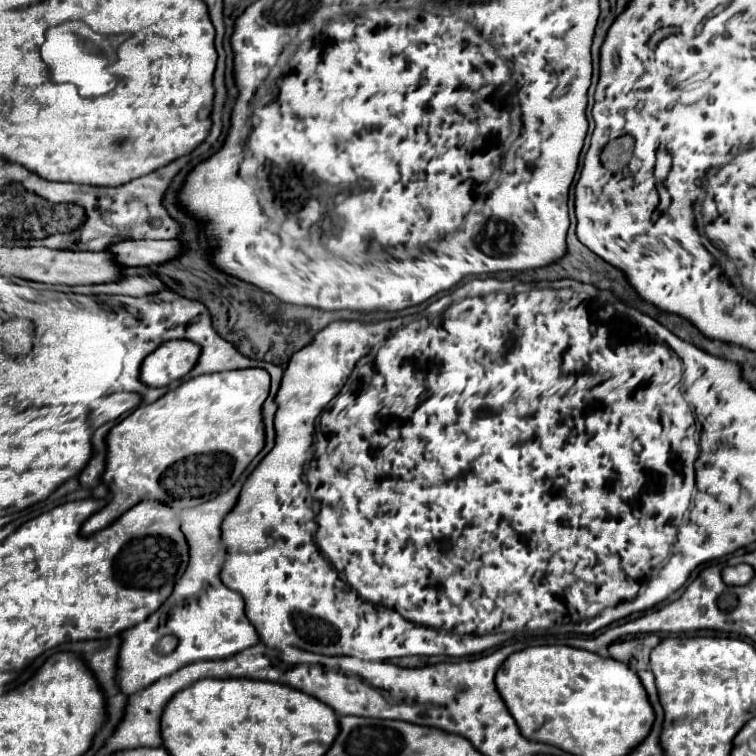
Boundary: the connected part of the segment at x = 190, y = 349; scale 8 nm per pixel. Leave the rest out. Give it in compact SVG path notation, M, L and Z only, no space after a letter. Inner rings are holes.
M165 341L149 357L145 357L141 367L141 381L151 387L171 385L183 379L197 363L201 347L193 341Z

